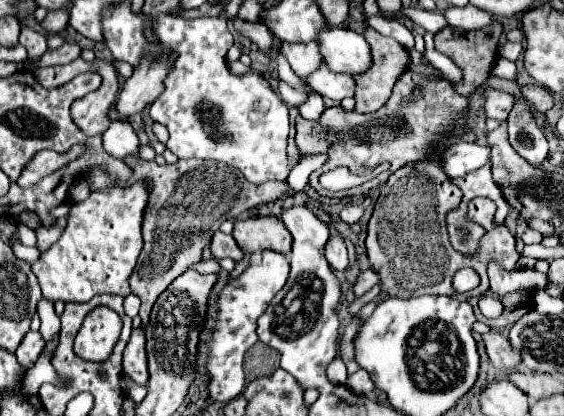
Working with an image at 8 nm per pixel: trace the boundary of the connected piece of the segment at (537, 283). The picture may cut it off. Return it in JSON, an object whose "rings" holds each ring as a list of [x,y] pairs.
{"rings":[[[497,262],[487,264],[487,274],[491,282],[491,292],[497,296],[505,296],[511,292],[529,292],[535,294],[547,286],[547,276],[537,270],[515,270],[507,272]]]}

